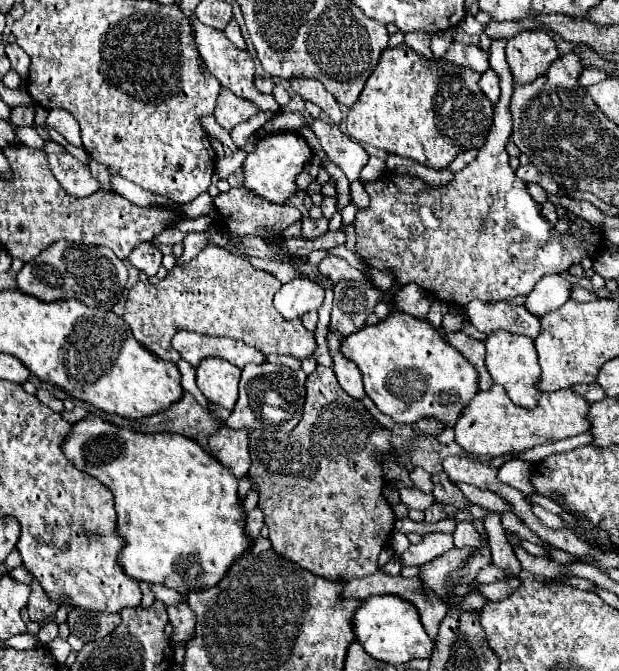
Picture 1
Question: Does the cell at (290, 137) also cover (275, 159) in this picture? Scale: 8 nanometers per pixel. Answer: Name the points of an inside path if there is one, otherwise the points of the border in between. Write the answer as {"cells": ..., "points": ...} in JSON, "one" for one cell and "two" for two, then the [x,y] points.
{"cells":"one","points":[[282,149]]}

